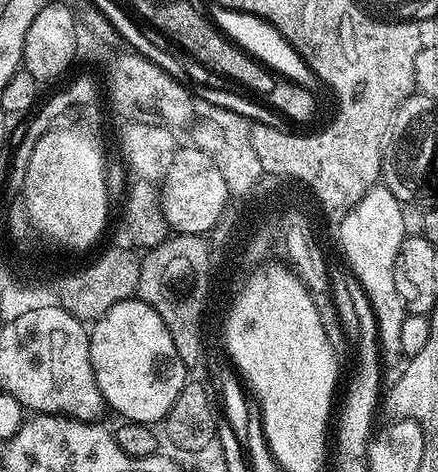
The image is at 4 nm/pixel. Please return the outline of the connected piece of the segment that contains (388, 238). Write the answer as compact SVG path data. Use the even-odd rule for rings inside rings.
M375 185L371 191L364 193L362 200L351 211L341 216L339 223L342 224L338 227L338 239L350 266L349 274L355 275L360 285L364 285L364 293L368 293L368 301L372 301L372 313L376 313L378 350L382 352L382 362L387 368L397 368L404 359L402 326L408 314L404 301L400 301L394 276L396 253L400 253L400 245L406 238L402 204L387 187Z

